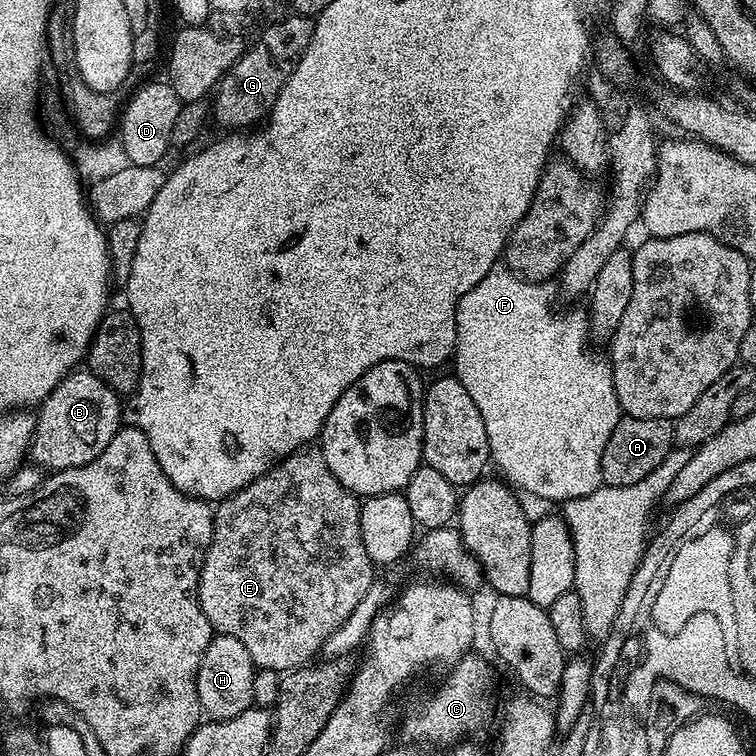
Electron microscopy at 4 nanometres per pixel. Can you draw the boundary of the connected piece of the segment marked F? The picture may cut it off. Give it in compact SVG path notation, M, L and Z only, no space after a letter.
M497 266L474 286L474 290L466 290L456 307L456 350L454 353L454 375L466 386L470 398L474 398L474 406L478 406L478 414L482 414L482 422L486 425L488 439L488 455L493 465L500 467L499 475L513 489L538 494L538 498L546 498L549 502L565 502L570 499L582 498L592 494L604 484L602 478L602 450L606 450L606 442L610 442L610 434L614 434L614 426L618 426L621 418L618 394L614 390L612 366L607 359L600 356L592 357L588 349L590 329L588 313L583 307L568 308L565 312L556 312L556 296L558 292L551 283L527 280L519 276L507 266Z

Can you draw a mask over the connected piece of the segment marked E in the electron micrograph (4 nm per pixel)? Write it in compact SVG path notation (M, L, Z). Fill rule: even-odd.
M305 446L299 448L294 454L290 454L285 460L279 460L266 474L262 474L254 482L250 482L242 490L238 490L233 496L226 497L215 505L212 521L212 541L204 555L204 564L200 568L200 581L198 582L198 602L202 606L202 614L210 622L210 626L219 635L238 638L246 651L250 653L252 663L257 669L268 672L280 672L287 674L302 668L305 664L315 661L321 655L324 643L353 613L354 608L365 597L374 581L374 565L370 554L366 554L366 545L362 542L362 526L360 525L361 501L356 493L346 490L338 478L326 466L324 451L318 446Z

